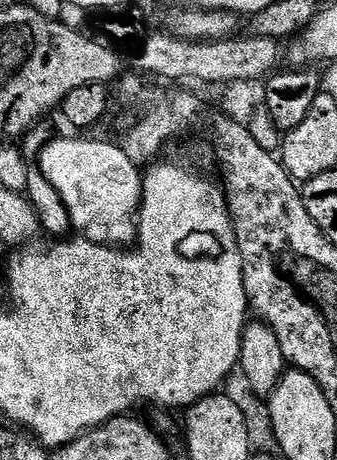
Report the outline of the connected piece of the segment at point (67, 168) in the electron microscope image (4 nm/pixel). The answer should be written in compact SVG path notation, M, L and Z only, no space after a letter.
M54 138L41 154L40 169L47 176L48 182L59 191L67 210L76 221L77 227L82 227L81 235L85 239L111 246L126 246L135 239L135 217L142 206L144 176L139 165L134 164L132 158L128 158L128 154L124 154L124 150L117 143L105 144L102 140L59 140L59 138Z

